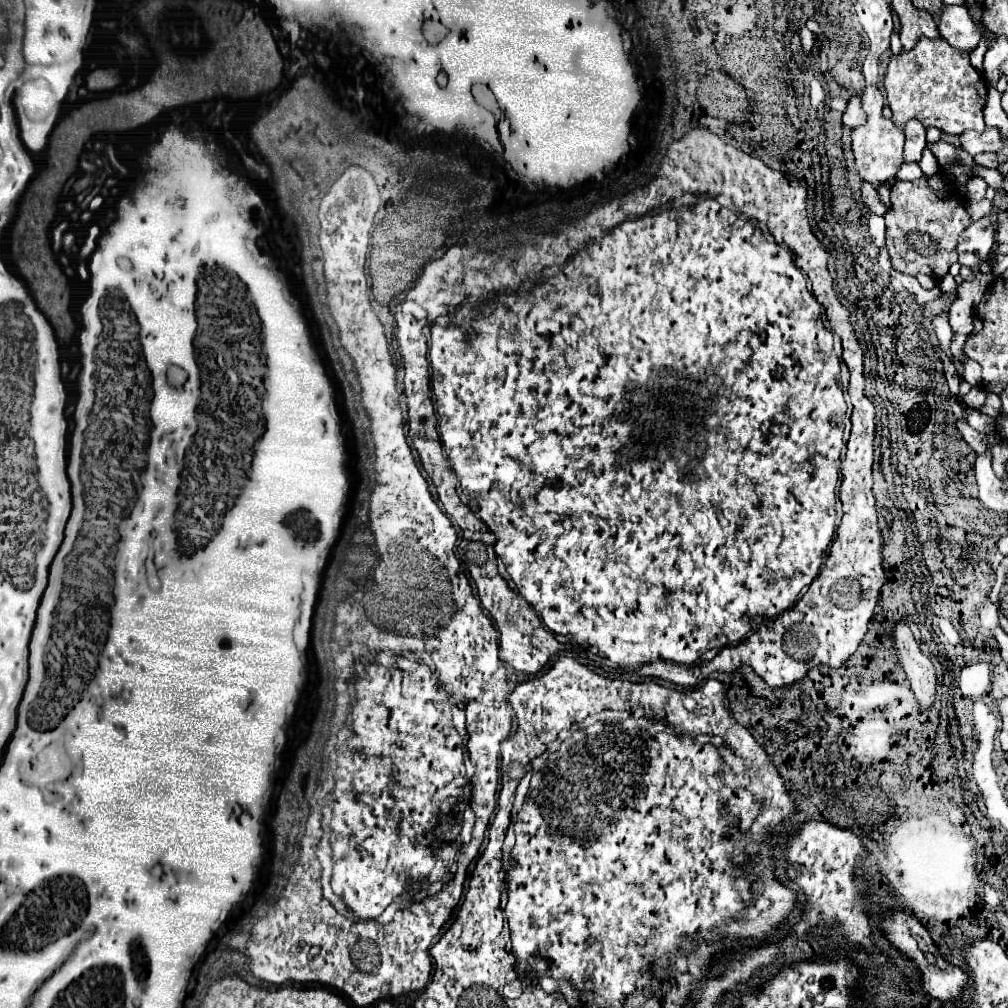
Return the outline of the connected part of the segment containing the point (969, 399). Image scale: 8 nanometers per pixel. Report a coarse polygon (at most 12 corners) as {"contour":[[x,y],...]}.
{"contour":[[973,387],[964,397],[970,408],[979,409],[986,401],[986,392]]}

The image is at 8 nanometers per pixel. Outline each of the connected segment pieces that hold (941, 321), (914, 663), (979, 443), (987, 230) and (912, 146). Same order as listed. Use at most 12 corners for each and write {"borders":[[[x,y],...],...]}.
{"borders":[[[947,315],[933,317],[933,329],[937,333],[941,349],[957,367],[964,371],[963,364],[954,359],[949,349],[953,329]],[[907,623],[893,637],[921,707],[931,709],[937,673]],[[963,420],[956,427],[977,455],[987,450],[986,433],[971,428]],[[991,217],[959,237],[959,263],[979,267],[995,247]],[[921,121],[905,127],[905,163],[919,161],[927,145]]]}

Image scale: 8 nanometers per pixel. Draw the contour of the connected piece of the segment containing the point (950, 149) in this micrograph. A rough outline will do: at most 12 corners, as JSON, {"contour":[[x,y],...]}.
{"contour":[[945,141],[927,145],[941,167],[957,159],[957,147]]}

